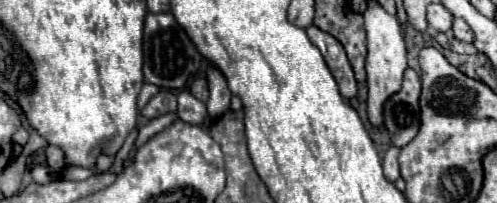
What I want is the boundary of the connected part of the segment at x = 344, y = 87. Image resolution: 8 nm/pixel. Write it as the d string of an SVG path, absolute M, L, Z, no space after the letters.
M316 26L306 28L306 34L312 40L312 44L316 44L318 50L322 52L322 56L324 56L324 60L326 60L332 76L338 82L340 94L346 100L354 98L356 96L356 80L354 80L354 72L352 72L352 66L350 66L350 62L346 58L346 52L344 52L342 44L334 36L322 32Z

